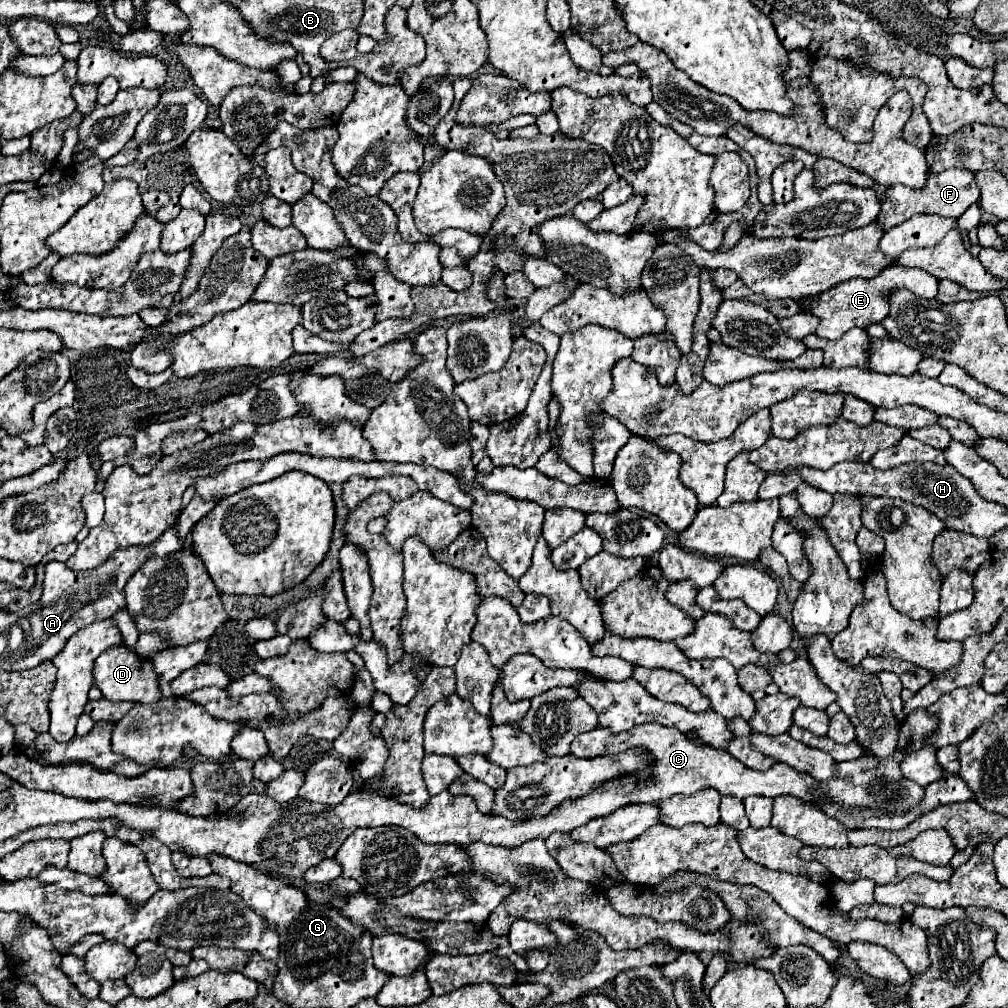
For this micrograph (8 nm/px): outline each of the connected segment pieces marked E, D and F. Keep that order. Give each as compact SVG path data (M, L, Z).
M889 264L889 268L885 268L885 272L879 272L877 278L873 280L847 280L845 284L837 284L837 288L831 288L829 292L823 292L819 296L817 302L811 304L811 312L813 316L817 316L821 320L819 328L817 328L817 336L833 340L843 336L847 330L859 326L859 328L867 328L871 324L879 324L883 322L883 318L889 312L889 296L895 290L909 290L913 292L917 298L935 298L937 294L937 280L929 274L925 274L923 268L905 268L901 264Z
M119 644L117 648L109 648L109 652L103 652L93 666L93 678L97 688L103 692L103 696L111 702L157 702L161 698L161 684L159 676L153 668L153 662L149 658L141 658L125 644Z
M945 170L941 174L929 174L925 188L913 190L903 184L889 186L885 192L885 200L881 204L881 214L877 218L877 224L887 232L897 224L903 224L915 214L939 214L939 216L953 216L959 218L971 204L979 200L979 188L975 184L975 176L969 170Z

